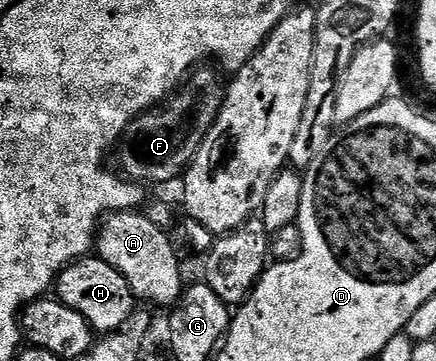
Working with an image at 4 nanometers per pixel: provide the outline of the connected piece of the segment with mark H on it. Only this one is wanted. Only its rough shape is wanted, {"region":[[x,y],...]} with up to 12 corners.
{"region":[[96,255],[65,267],[55,297],[101,335],[135,312],[127,279]]}

